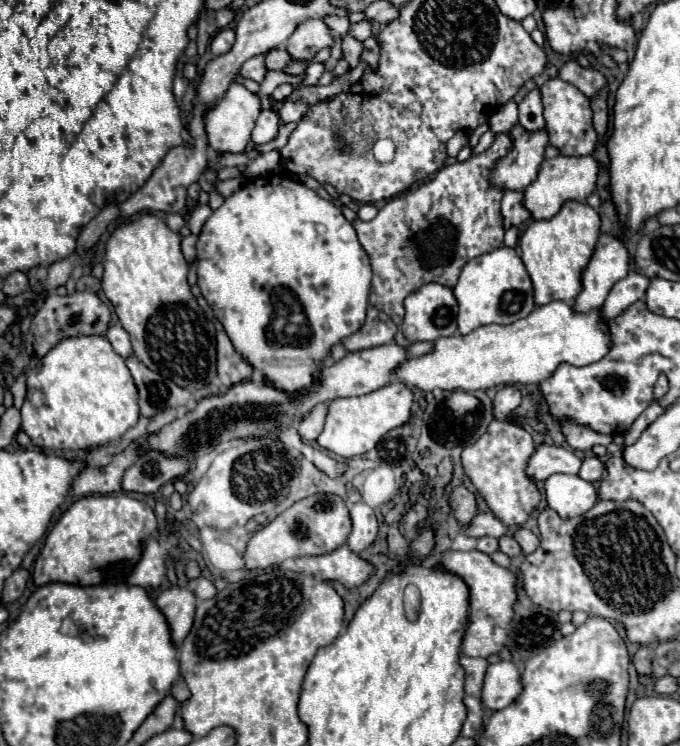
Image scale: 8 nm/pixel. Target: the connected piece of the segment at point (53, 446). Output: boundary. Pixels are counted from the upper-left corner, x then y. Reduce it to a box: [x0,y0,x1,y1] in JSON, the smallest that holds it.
[20,336,138,450]

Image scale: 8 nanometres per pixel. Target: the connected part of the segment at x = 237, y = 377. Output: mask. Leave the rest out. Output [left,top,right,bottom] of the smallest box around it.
[216,330,254,388]

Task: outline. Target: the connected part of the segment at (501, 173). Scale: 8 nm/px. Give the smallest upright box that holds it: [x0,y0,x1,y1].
[492,130,548,190]

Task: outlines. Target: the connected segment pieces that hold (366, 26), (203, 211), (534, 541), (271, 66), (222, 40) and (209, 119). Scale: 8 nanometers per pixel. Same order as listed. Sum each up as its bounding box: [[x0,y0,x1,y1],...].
[[348,20,372,40],[188,204,212,235],[514,528,540,554],[265,46,294,70],[210,28,234,56],[204,82,260,154]]

